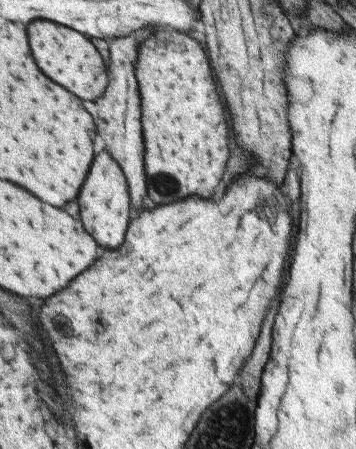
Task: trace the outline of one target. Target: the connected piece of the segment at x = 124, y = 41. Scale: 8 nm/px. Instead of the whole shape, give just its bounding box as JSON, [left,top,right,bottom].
[95,26,153,210]

